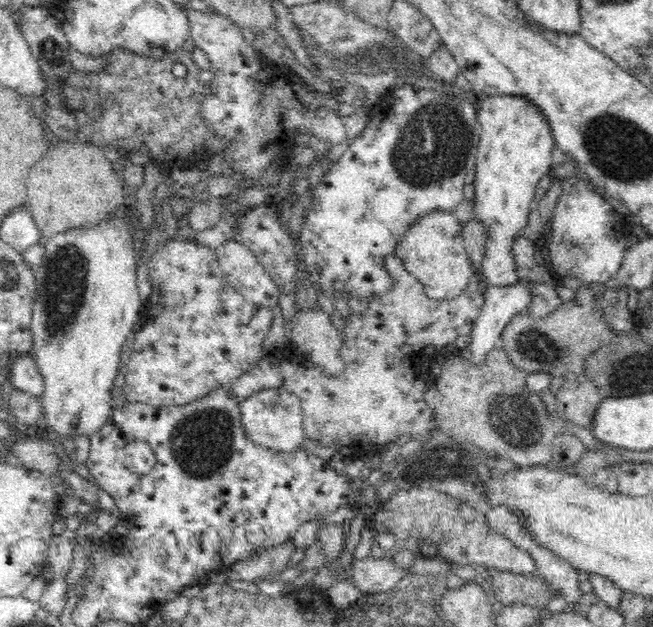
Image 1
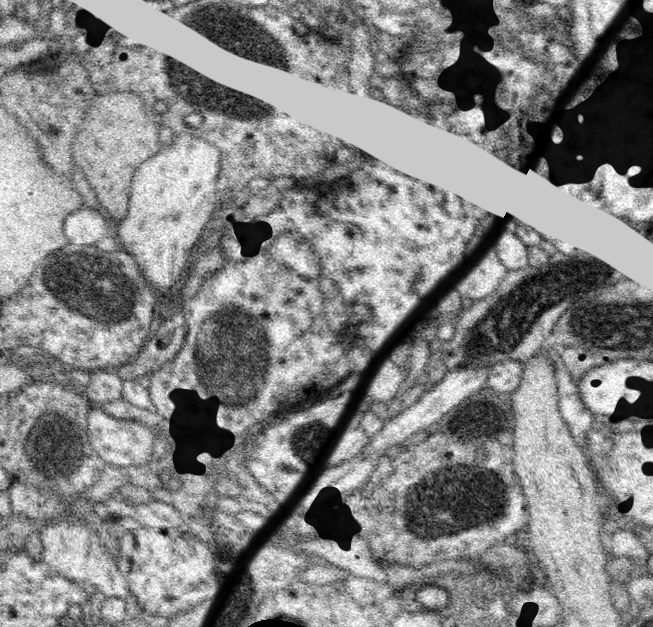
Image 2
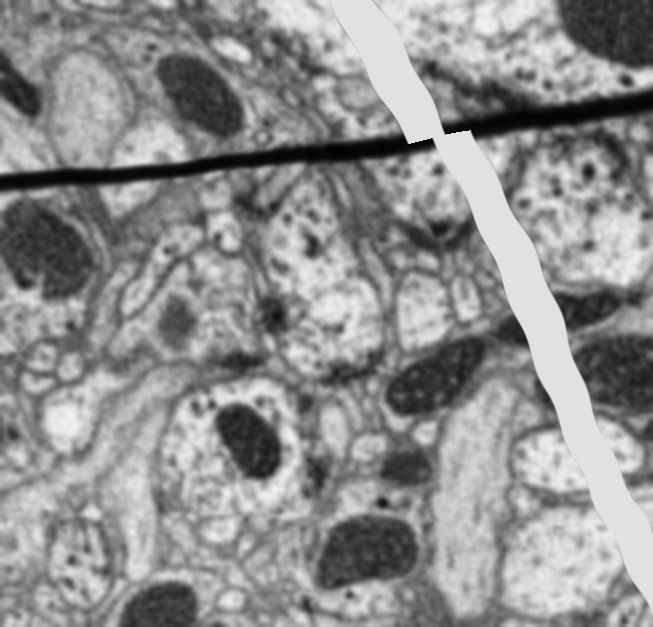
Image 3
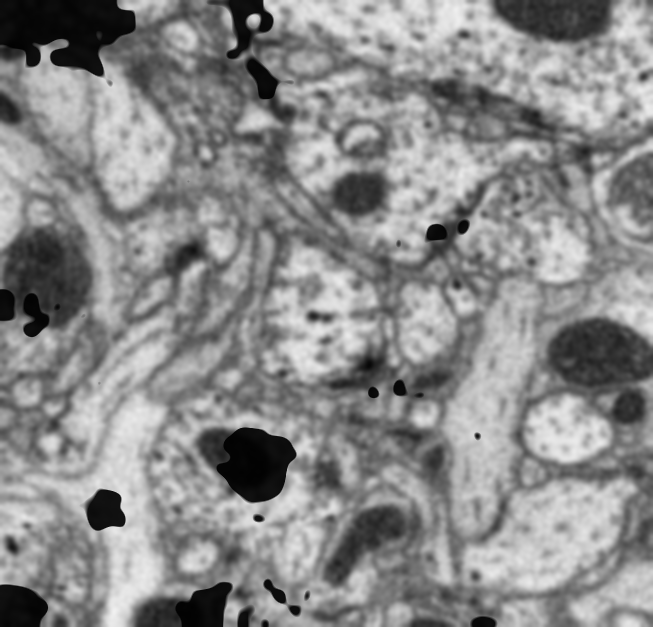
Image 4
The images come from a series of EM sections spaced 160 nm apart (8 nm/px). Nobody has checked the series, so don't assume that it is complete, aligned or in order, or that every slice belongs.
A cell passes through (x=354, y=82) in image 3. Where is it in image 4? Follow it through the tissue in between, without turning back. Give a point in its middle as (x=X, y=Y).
(x=307, y=62)

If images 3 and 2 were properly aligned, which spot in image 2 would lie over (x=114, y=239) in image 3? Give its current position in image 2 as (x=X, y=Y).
(x=160, y=267)

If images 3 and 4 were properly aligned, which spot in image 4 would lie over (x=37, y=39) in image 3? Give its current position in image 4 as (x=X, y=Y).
(x=14, y=61)

